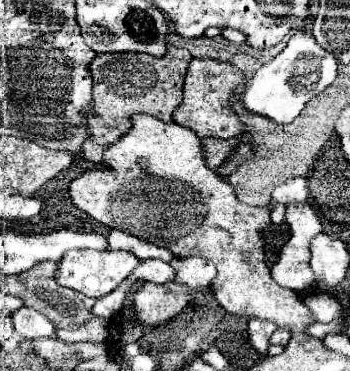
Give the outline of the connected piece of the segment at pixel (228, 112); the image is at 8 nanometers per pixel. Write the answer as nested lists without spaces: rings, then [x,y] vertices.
[[[191,60],[185,88],[183,88],[183,106],[175,110],[175,122],[195,130],[201,138],[235,138],[245,132],[245,124],[239,120],[235,110],[231,108],[231,98],[235,96],[237,88],[245,82],[243,72],[229,64],[217,60]]]

